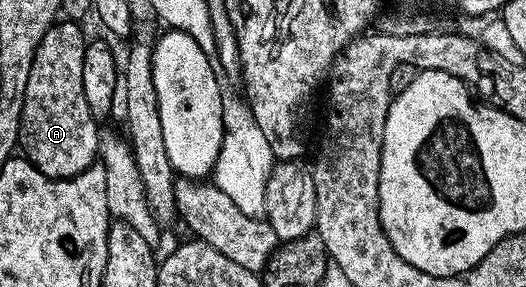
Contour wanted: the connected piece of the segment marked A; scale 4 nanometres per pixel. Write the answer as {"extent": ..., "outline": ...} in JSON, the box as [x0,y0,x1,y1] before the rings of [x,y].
{"extent":[19,18,100,180],"outline":[[[64,18],[44,35],[34,54],[34,66],[30,66],[30,82],[26,82],[22,102],[19,147],[39,172],[55,180],[85,172],[97,163],[100,150],[98,117],[86,102],[86,90],[82,90],[86,36],[80,33],[80,27],[79,23]]]}

